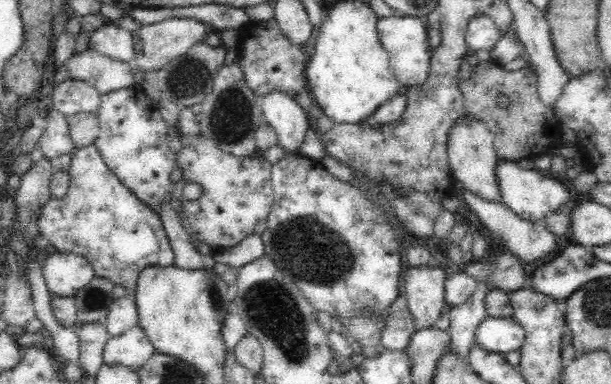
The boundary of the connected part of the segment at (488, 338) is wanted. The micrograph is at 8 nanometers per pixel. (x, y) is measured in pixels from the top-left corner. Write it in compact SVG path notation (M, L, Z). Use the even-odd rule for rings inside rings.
M486 316L478 325L475 343L490 352L518 351L525 340L524 328L512 318Z

